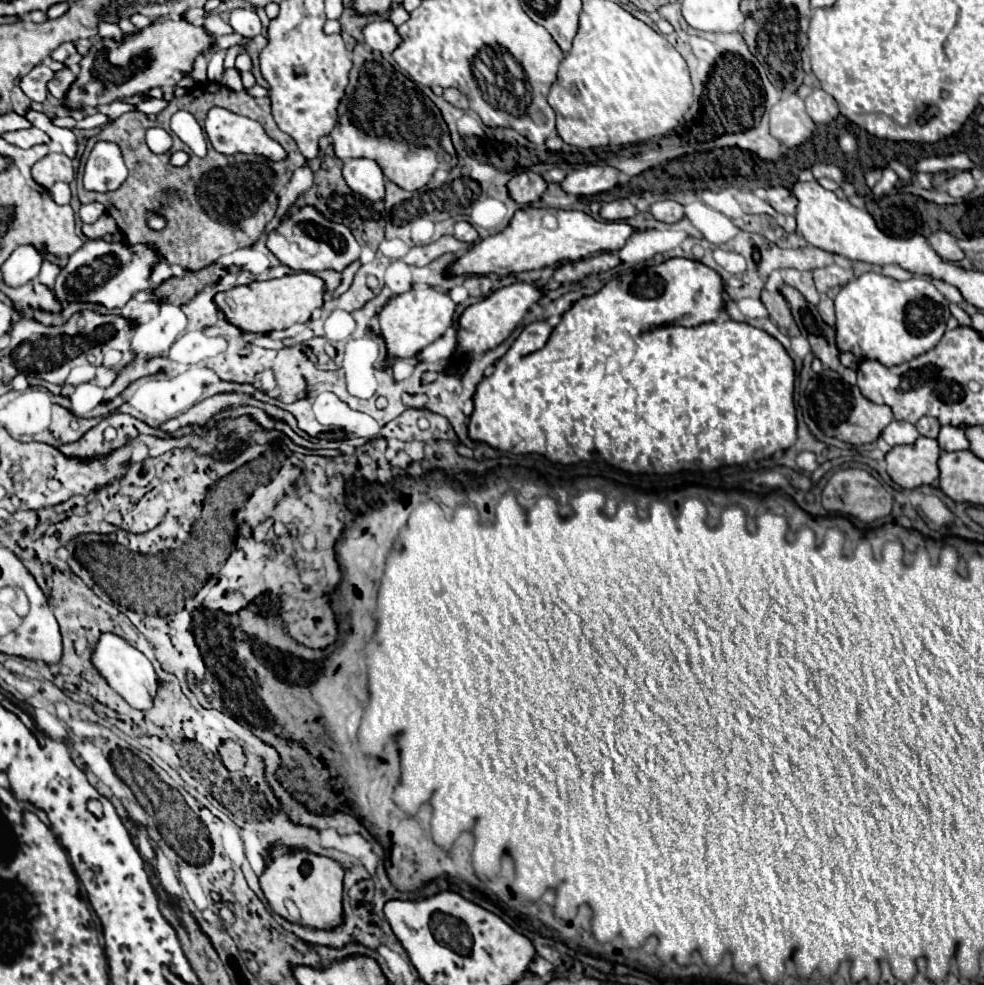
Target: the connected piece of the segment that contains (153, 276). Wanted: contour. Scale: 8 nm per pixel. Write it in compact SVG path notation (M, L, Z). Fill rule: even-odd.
M158 260L158 262L152 266L152 272L150 272L150 282L152 282L152 284L160 284L160 282L168 280L170 276L172 276L170 266L168 266L164 260Z

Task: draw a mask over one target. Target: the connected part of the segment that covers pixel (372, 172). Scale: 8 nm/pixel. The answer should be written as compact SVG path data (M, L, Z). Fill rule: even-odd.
M366 158L346 160L342 168L342 176L346 184L352 188L352 192L372 202L384 198L384 184L386 184L384 174L374 160L366 160Z

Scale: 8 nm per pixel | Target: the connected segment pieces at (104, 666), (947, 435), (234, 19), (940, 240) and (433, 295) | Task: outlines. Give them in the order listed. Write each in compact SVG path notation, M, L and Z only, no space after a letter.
M104 634L98 640L98 648L92 654L92 662L98 668L98 672L106 678L106 682L136 710L150 710L154 704L156 690L160 686L158 674L152 666L152 662L134 646L130 646L126 640L122 640L116 634Z
M942 426L936 440L938 440L938 446L946 452L968 450L968 440L964 436L964 430L956 428L956 426Z
M236 8L230 12L230 20L228 24L234 28L234 32L246 36L246 38L254 38L262 32L260 26L260 18L254 10L246 10L246 8Z
M934 232L930 238L928 238L928 244L932 246L932 250L946 262L960 262L964 258L964 252L958 248L956 244L956 238L948 232Z
M416 284L410 292L400 294L390 298L378 312L378 322L380 322L380 336L386 342L386 358L412 358L416 356L422 348L444 336L446 328L452 326L452 316L454 316L456 304L450 300L448 294L434 290L432 286L426 284Z

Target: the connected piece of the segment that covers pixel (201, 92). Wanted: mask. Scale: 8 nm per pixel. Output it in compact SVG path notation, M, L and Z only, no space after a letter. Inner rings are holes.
M206 82L206 84L194 84L186 96L174 98L170 106L158 114L156 126L170 132L170 116L178 110L188 110L196 116L200 124L204 124L204 118L212 106L222 106L234 114L248 116L264 126L264 130L286 150L284 160L270 160L266 156L258 154L220 154L214 148L208 148L206 158L198 158L176 134L174 134L174 150L184 150L190 160L188 164L172 166L170 154L154 154L146 146L144 132L146 132L146 118L138 116L136 112L122 114L96 136L90 138L90 150L98 140L112 140L118 146L122 146L122 154L126 160L126 166L130 170L128 180L114 192L98 194L98 192L86 192L82 186L78 188L78 198L82 204L88 202L100 202L104 204L106 212L116 220L120 232L132 242L132 244L146 244L154 248L170 266L178 264L186 270L200 270L216 262L220 256L230 254L238 248L252 246L264 232L266 224L274 218L276 204L278 204L278 190L290 180L292 172L306 164L306 158L298 150L295 141L288 134L282 132L272 114L270 114L270 98L252 98L246 92L234 92L218 82ZM240 208L236 216L228 216L228 210ZM146 212L162 212L168 220L166 228L152 230L146 224Z

